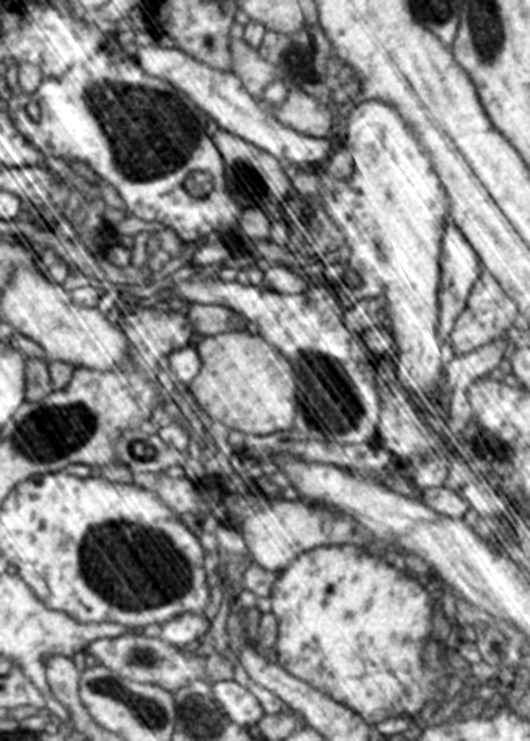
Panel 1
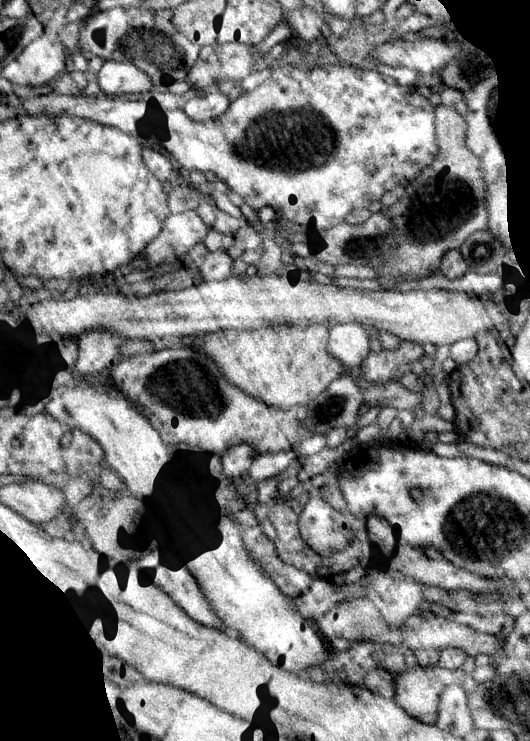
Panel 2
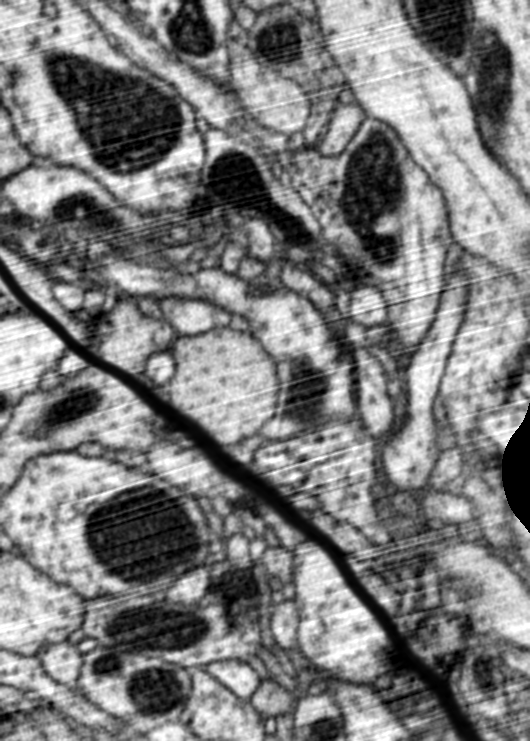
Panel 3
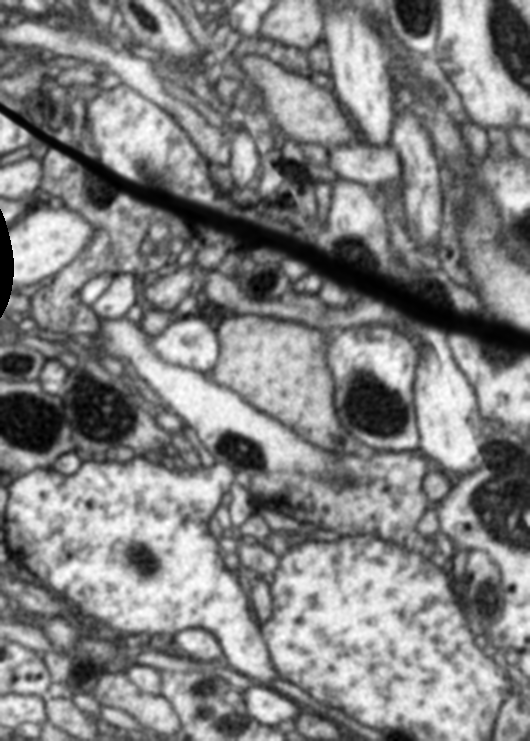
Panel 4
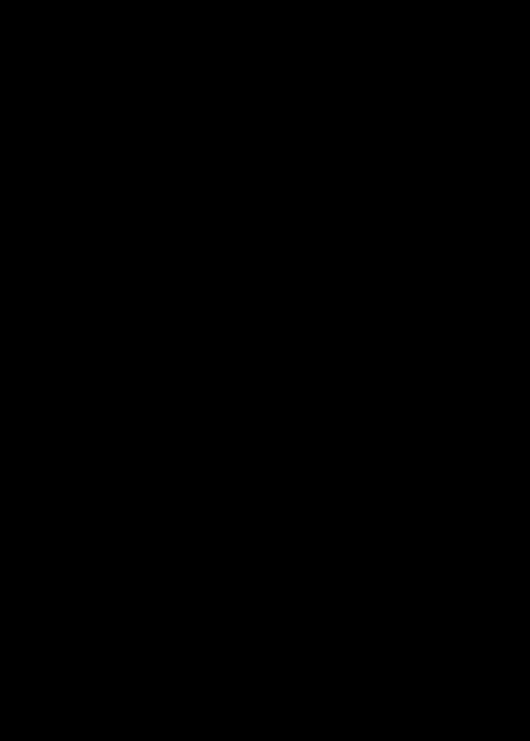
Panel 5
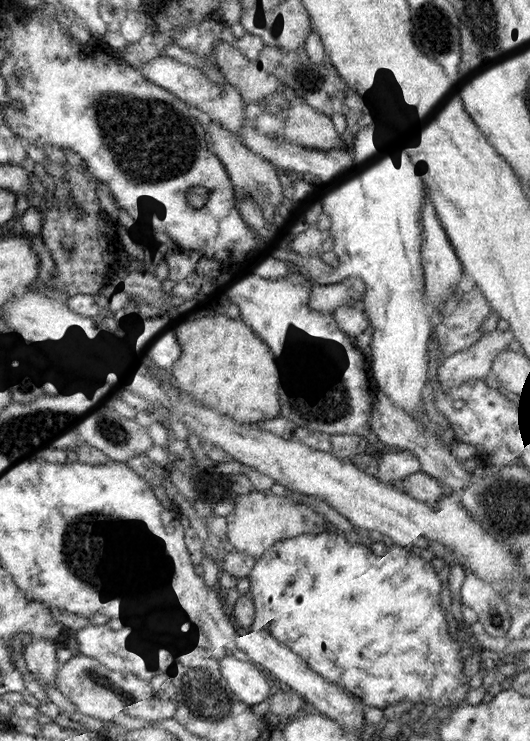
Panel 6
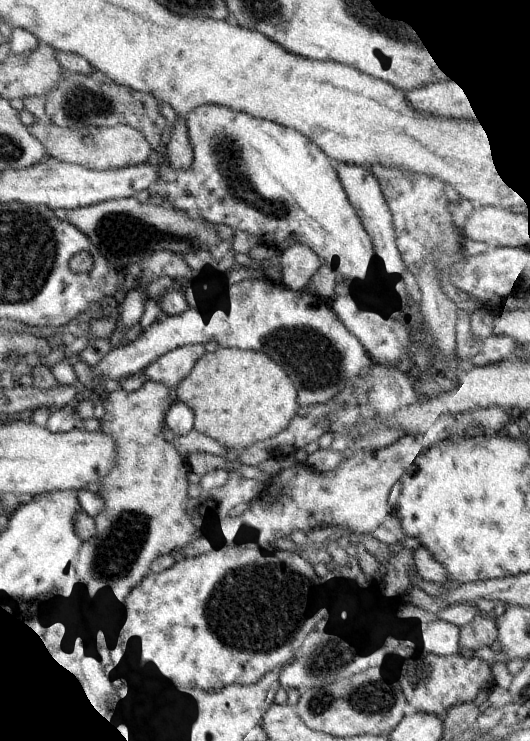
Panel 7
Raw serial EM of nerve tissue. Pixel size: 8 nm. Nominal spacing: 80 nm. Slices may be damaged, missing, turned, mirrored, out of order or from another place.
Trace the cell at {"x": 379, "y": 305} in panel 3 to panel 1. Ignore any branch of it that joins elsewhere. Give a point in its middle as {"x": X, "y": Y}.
{"x": 373, "y": 312}

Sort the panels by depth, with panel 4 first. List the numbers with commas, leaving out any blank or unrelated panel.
4, 2, 6, 1, 7, 3

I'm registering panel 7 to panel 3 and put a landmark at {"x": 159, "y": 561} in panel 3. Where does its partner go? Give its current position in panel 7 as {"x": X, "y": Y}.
{"x": 285, "y": 615}

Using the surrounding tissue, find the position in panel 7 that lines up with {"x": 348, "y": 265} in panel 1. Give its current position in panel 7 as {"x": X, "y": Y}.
{"x": 252, "y": 240}

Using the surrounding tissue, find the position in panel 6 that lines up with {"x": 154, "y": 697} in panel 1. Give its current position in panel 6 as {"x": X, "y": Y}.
{"x": 135, "y": 685}

